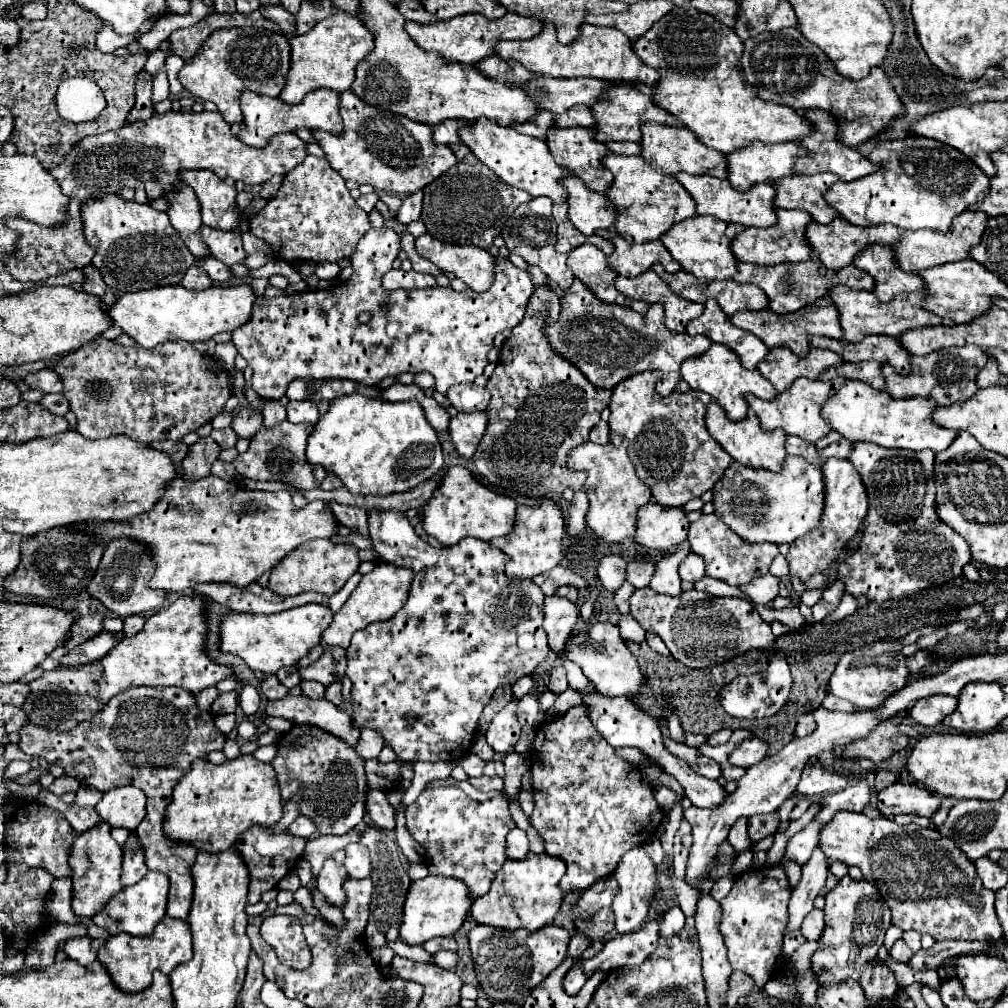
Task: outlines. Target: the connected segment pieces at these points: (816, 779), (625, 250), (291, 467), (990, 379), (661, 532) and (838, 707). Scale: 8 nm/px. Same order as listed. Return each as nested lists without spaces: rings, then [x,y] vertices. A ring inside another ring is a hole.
[[[811,766],[805,768],[801,774],[801,780],[797,784],[797,794],[817,798],[817,796],[841,792],[845,786],[847,786],[845,776],[841,778],[839,774],[831,774],[823,766]]]
[[[597,230],[599,236],[609,238],[615,244],[615,252],[609,256],[609,264],[621,276],[639,276],[649,270],[655,262],[663,264],[667,272],[681,270],[681,264],[673,260],[669,250],[661,240],[645,242],[645,244],[629,244],[621,234],[615,230]]]
[[[283,420],[281,424],[277,424],[273,428],[261,428],[251,438],[249,450],[239,454],[233,460],[233,466],[241,476],[251,478],[251,480],[277,480],[277,482],[291,484],[299,490],[319,488],[319,484],[327,476],[327,472],[321,466],[309,464],[307,456],[305,456],[307,438],[313,430],[315,430],[313,424],[291,424],[289,420]]]
[[[991,356],[987,366],[981,370],[981,374],[977,376],[977,386],[979,388],[989,388],[989,386],[997,386],[999,384],[999,376],[1001,372],[997,370],[997,360]]]
[[[651,500],[639,510],[635,540],[647,548],[669,550],[687,540],[687,512],[683,508],[665,508]]]
[[[827,694],[821,706],[823,706],[825,710],[829,710],[829,712],[849,712],[849,714],[857,712],[857,708],[855,708],[853,704],[845,702],[845,700],[841,700],[841,698],[835,698],[833,694]]]

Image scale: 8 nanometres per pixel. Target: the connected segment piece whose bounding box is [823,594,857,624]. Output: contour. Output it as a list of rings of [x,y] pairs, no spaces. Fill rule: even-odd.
[[[845,594],[845,596],[843,596],[843,600],[841,600],[841,606],[833,612],[833,618],[831,618],[831,620],[829,620],[829,618],[825,618],[823,622],[825,622],[825,624],[839,622],[839,620],[843,620],[845,616],[851,616],[855,610],[857,610],[857,600],[855,600],[851,594]]]

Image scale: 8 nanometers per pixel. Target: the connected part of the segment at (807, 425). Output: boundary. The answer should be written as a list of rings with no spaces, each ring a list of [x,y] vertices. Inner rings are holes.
[[[797,378],[797,382],[793,382],[791,390],[785,390],[781,392],[775,400],[761,400],[757,396],[749,396],[747,402],[749,402],[749,408],[757,414],[759,422],[761,422],[761,428],[763,430],[775,430],[775,428],[781,428],[785,430],[787,434],[793,434],[793,436],[799,436],[807,442],[817,442],[821,438],[825,438],[829,432],[831,432],[831,426],[829,422],[821,416],[821,408],[829,402],[829,398],[841,388],[843,380],[841,378],[835,378],[831,382],[821,382],[821,380],[809,380],[809,378]]]

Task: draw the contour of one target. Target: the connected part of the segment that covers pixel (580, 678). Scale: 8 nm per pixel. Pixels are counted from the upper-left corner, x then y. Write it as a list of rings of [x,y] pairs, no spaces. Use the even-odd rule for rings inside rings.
[[[565,660],[563,666],[565,666],[565,670],[567,670],[567,680],[569,680],[569,686],[571,686],[571,688],[575,688],[575,690],[579,690],[579,692],[583,690],[585,694],[591,694],[591,692],[597,690],[597,688],[583,676],[581,668],[579,668],[575,662]]]

